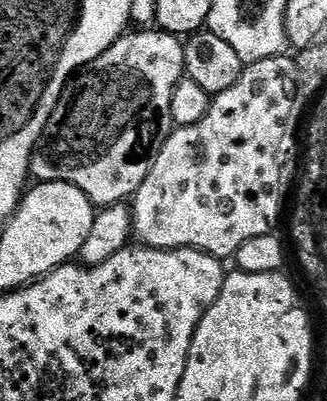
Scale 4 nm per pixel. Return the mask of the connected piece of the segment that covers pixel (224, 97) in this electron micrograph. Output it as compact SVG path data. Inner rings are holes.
M280 55L259 59L258 62L246 64L241 70L241 77L235 87L227 87L227 91L216 94L209 102L207 115L199 119L194 125L183 125L174 128L173 134L163 143L147 179L138 187L131 198L131 212L133 215L133 237L138 246L146 249L198 249L200 253L209 253L218 259L232 258L249 239L256 236L267 236L274 232L273 224L281 217L281 200L285 197L285 188L293 177L293 156L299 153L299 129L297 120L301 117L299 102L299 65L289 58Z

